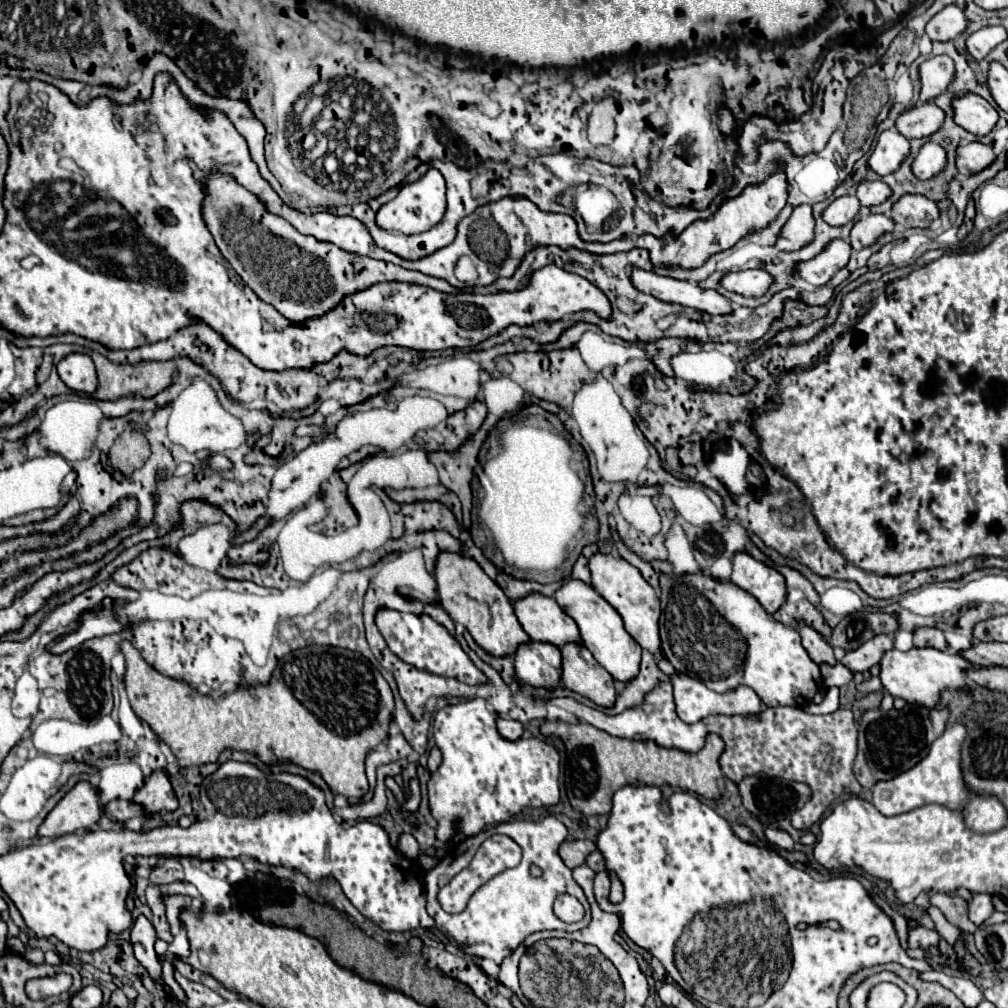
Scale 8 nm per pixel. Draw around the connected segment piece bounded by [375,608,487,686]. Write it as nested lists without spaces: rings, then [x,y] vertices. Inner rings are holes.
[[[379,608],[375,614],[375,624],[377,624],[379,632],[383,634],[391,652],[395,652],[403,662],[413,664],[419,670],[439,674],[439,676],[453,676],[465,684],[473,684],[473,686],[487,684],[487,676],[471,662],[471,658],[465,654],[465,650],[461,648],[457,638],[445,626],[435,622],[431,616],[427,616],[427,614],[417,616],[411,612]]]

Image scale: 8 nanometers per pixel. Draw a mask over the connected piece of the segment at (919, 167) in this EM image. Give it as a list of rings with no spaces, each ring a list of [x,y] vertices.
[[[927,142],[927,144],[921,146],[919,154],[915,156],[915,160],[911,164],[911,172],[919,180],[929,180],[931,176],[935,176],[943,170],[945,162],[947,162],[945,150],[935,142]]]

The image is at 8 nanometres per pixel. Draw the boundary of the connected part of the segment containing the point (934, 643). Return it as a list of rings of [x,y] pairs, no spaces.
[[[917,628],[913,632],[913,644],[915,646],[931,646],[931,648],[939,648],[939,650],[945,650],[947,642],[945,642],[945,636],[939,628]]]

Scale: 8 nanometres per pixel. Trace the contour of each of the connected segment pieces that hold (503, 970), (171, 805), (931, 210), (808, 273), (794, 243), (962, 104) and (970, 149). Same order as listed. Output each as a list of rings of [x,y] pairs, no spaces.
[[[521,944],[509,958],[505,958],[503,962],[501,962],[501,966],[499,966],[499,982],[503,984],[503,986],[507,986],[510,990],[513,990],[517,996],[519,996],[519,1000],[527,1006],[529,1004],[529,1000],[523,996],[523,992],[521,992],[521,988],[519,988],[519,976],[517,976],[517,972],[519,972],[519,958],[525,954],[525,944]]]
[[[165,770],[153,772],[143,788],[133,798],[137,804],[143,804],[143,808],[149,814],[163,812],[163,810],[175,810],[177,808],[177,796],[173,790],[173,784],[169,780],[169,774]]]
[[[905,194],[891,206],[891,220],[903,228],[929,228],[937,218],[937,204],[921,194]]]
[[[835,238],[815,258],[811,258],[807,262],[797,262],[793,274],[797,278],[807,280],[813,286],[823,286],[831,280],[831,276],[839,268],[843,268],[847,264],[849,254],[851,254],[851,246],[847,244],[847,240]]]
[[[809,204],[797,206],[793,214],[789,216],[789,220],[785,222],[785,226],[781,228],[775,248],[777,250],[799,250],[801,246],[813,240],[813,228],[815,228],[815,220],[811,214],[811,206]]]
[[[969,92],[965,96],[953,96],[951,104],[953,104],[955,124],[977,136],[989,134],[997,122],[995,108],[977,94]]]
[[[969,142],[969,144],[961,144],[957,148],[957,170],[963,176],[971,176],[979,170],[983,170],[985,166],[989,166],[995,160],[995,154],[991,150],[991,146],[985,146],[981,142]]]

